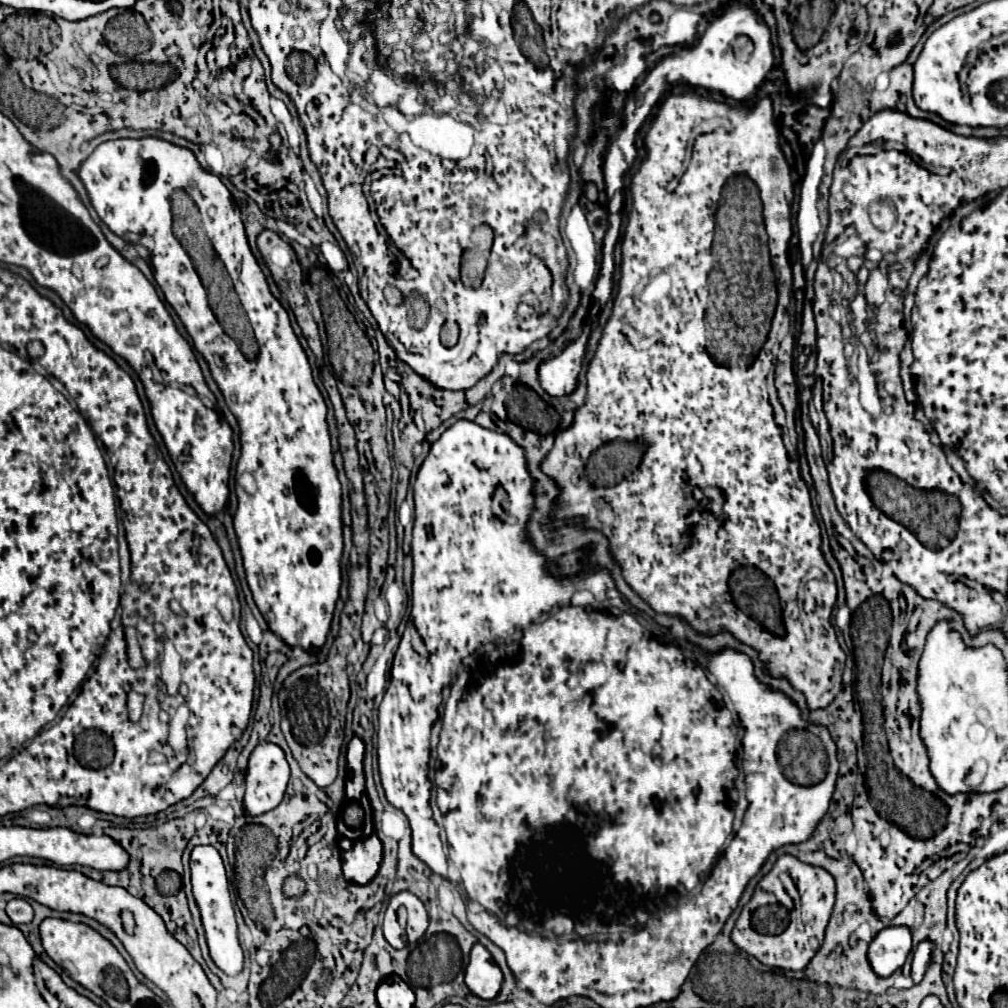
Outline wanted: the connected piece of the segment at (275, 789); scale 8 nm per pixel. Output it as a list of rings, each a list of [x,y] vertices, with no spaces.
[[[259,743],[247,763],[245,771],[245,811],[261,815],[275,809],[285,795],[289,781],[289,763],[285,753],[275,743]]]

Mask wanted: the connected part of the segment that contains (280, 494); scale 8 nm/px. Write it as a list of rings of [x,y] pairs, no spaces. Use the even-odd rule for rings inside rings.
[[[157,137],[101,143],[81,165],[79,175],[95,211],[113,233],[121,237],[127,233],[137,233],[141,237],[151,235],[155,239],[149,263],[165,301],[175,309],[183,323],[189,323],[187,333],[209,363],[215,383],[219,377],[223,395],[235,397],[229,403],[229,409],[237,417],[241,431],[237,475],[245,471],[253,473],[257,491],[247,495],[243,487],[237,487],[239,509],[233,523],[247,583],[259,611],[267,619],[271,631],[287,645],[299,645],[303,649],[321,647],[327,639],[335,603],[339,599],[339,565],[343,553],[341,485],[333,467],[325,421],[327,405],[313,383],[307,355],[291,329],[289,315],[271,295],[265,275],[249,249],[235,199],[217,175],[201,169],[189,149]],[[175,189],[187,191],[197,203],[207,237],[233,279],[259,343],[255,361],[245,359],[239,345],[213,317],[207,291],[201,285],[189,255],[185,255],[185,249],[171,231],[171,193]],[[215,357],[221,357],[221,367],[217,367]],[[293,633],[299,633],[299,637],[291,637]]]

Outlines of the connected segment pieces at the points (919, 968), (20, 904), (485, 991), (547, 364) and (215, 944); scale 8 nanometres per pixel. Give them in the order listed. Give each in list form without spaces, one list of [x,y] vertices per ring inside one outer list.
[[[923,941],[915,955],[913,955],[913,967],[911,967],[911,977],[913,979],[921,979],[927,971],[927,965],[929,965],[929,959],[931,959],[931,949],[933,949],[933,943],[931,941]]]
[[[13,899],[13,901],[9,901],[9,905],[7,905],[7,915],[11,917],[11,921],[15,923],[15,925],[19,925],[19,923],[31,923],[31,919],[33,919],[33,907],[25,901],[25,899]]]
[[[475,943],[471,949],[471,961],[465,971],[465,983],[469,991],[481,999],[495,999],[501,989],[503,973],[493,961],[491,953],[481,943]]]
[[[571,341],[567,347],[539,365],[541,387],[555,397],[569,395],[577,387],[577,375],[585,353],[585,341]]]
[[[199,845],[193,849],[193,853],[191,853],[191,885],[193,885],[195,901],[201,909],[201,919],[203,919],[211,959],[227,975],[241,973],[243,949],[241,949],[239,939],[237,939],[237,923],[235,923],[235,911],[233,911],[231,895],[229,895],[229,881],[225,875],[223,859],[215,847]]]

